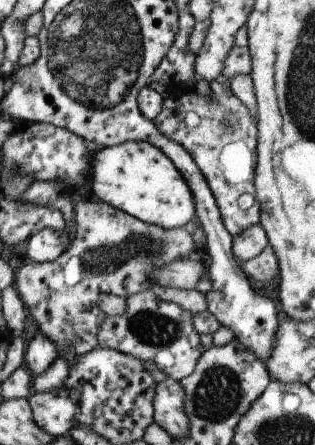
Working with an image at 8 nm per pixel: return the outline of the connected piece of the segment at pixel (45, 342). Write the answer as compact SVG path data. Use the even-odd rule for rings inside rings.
M35 331L25 345L24 367L33 376L41 374L59 356L56 346L43 331Z

